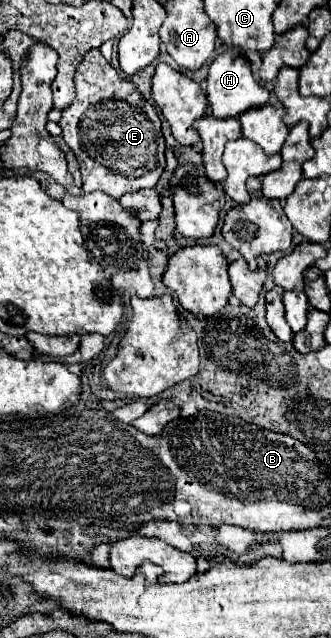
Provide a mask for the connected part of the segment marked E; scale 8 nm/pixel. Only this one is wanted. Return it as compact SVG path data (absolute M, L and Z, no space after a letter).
M99 48L85 54L75 74L75 88L77 96L73 104L63 110L59 126L63 140L79 162L83 178L81 190L101 190L119 200L127 192L155 188L165 170L165 138L155 106L147 102L129 80L117 74L101 56Z

